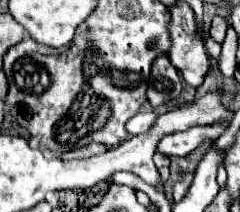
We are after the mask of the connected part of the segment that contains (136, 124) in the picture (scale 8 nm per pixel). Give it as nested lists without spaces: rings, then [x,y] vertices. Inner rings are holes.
[[[140,112],[140,114],[136,114],[134,118],[130,118],[128,120],[128,124],[126,124],[126,132],[130,134],[130,136],[136,136],[136,134],[142,134],[142,132],[146,132],[150,126],[152,126],[152,122],[156,120],[156,114],[154,112]]]

